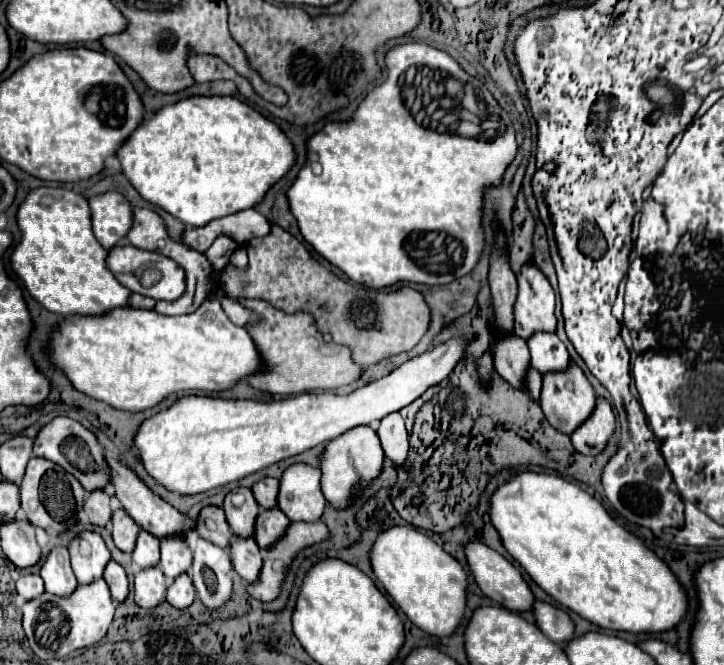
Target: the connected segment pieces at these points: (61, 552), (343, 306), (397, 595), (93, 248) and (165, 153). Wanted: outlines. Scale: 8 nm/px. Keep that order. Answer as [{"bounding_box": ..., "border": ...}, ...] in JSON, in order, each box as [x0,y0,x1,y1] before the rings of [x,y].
[{"bounding_box":[39,547,77,595],"border":[[[53,547],[45,557],[39,575],[45,581],[45,591],[55,595],[69,595],[77,587],[77,579],[69,565],[69,553],[65,547]]]},{"bounding_box":[247,225,429,367],"border":[[[271,225],[271,233],[263,239],[249,241],[247,255],[247,289],[255,291],[255,299],[265,299],[283,313],[309,313],[319,333],[329,333],[337,345],[349,347],[353,361],[363,367],[413,349],[427,331],[429,307],[419,291],[409,287],[377,291],[351,285],[319,265],[309,251],[279,225]]]},{"bounding_box":[371,527,467,637],"border":[[[389,527],[381,531],[371,545],[371,569],[413,625],[437,637],[455,631],[465,611],[467,573],[431,537],[413,527]]]},{"bounding_box":[9,187,129,315],"border":[[[37,187],[27,193],[17,209],[21,241],[9,261],[29,295],[45,309],[59,315],[99,315],[113,307],[129,305],[129,289],[105,267],[107,251],[91,231],[87,199],[61,187]]]},{"bounding_box":[117,95,295,227],"border":[[[193,95],[165,105],[151,119],[145,119],[117,149],[117,159],[123,175],[145,201],[165,209],[187,227],[201,227],[213,219],[257,205],[265,191],[291,169],[295,155],[283,131],[239,99]]]}]

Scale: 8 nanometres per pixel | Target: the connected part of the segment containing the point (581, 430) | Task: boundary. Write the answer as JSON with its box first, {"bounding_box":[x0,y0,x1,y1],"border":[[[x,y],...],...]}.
{"bounding_box":[571,397,615,455],"border":[[[597,397],[593,417],[589,417],[585,425],[579,425],[577,431],[573,431],[571,441],[579,453],[595,455],[605,447],[613,429],[615,429],[613,409],[605,397]]]}

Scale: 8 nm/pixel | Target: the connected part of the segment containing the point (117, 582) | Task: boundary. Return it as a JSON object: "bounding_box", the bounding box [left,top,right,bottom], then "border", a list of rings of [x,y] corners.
{"bounding_box":[103,561,127,601],"border":[[[109,561],[109,565],[105,565],[105,573],[103,573],[103,579],[105,579],[105,583],[109,585],[109,589],[111,589],[111,597],[115,599],[115,601],[123,601],[125,597],[127,597],[127,575],[125,575],[125,571],[123,571],[123,567],[117,563],[117,561]]]}

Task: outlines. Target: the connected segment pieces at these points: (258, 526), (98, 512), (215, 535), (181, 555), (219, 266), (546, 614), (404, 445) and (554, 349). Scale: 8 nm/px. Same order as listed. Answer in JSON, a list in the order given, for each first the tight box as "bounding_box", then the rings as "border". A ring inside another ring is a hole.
[{"bounding_box":[253,509,291,549],"border":[[[261,509],[255,521],[255,531],[253,537],[259,543],[261,549],[269,547],[273,541],[277,541],[277,537],[283,535],[283,531],[287,529],[291,521],[283,515],[281,509]]]},{"bounding_box":[83,489,111,525],"border":[[[97,489],[93,493],[87,493],[87,499],[85,499],[85,505],[83,505],[83,511],[87,513],[89,521],[93,525],[107,525],[109,519],[111,519],[111,495],[107,489]]]},{"bounding_box":[193,505,231,549],"border":[[[207,505],[201,509],[201,513],[193,525],[193,531],[199,537],[203,537],[203,539],[207,539],[207,541],[211,541],[223,549],[229,547],[231,531],[229,531],[229,525],[225,521],[223,509],[217,505]]]},{"bounding_box":[161,537,191,583],"border":[[[165,537],[165,541],[161,541],[161,571],[165,573],[167,581],[171,583],[177,575],[189,571],[191,565],[191,549],[185,537]]]},{"bounding_box":[207,235,237,271],"border":[[[223,235],[223,237],[215,239],[215,243],[207,249],[207,259],[209,259],[209,263],[213,265],[215,271],[223,271],[235,249],[237,249],[237,245],[229,237]]]},{"bounding_box":[533,601,575,643],"border":[[[535,601],[533,605],[533,615],[535,615],[535,623],[537,627],[553,641],[553,643],[565,643],[569,641],[575,633],[573,633],[573,623],[569,619],[569,615],[557,607],[553,607],[551,603],[545,601]]]},{"bounding_box":[379,413,409,465],"border":[[[389,413],[389,417],[381,419],[379,425],[379,439],[385,455],[395,463],[401,465],[407,457],[409,441],[407,441],[407,429],[399,413]]]},{"bounding_box":[527,333,569,373],"border":[[[535,333],[527,341],[531,351],[531,365],[539,373],[565,369],[569,363],[569,353],[555,333]]]}]

